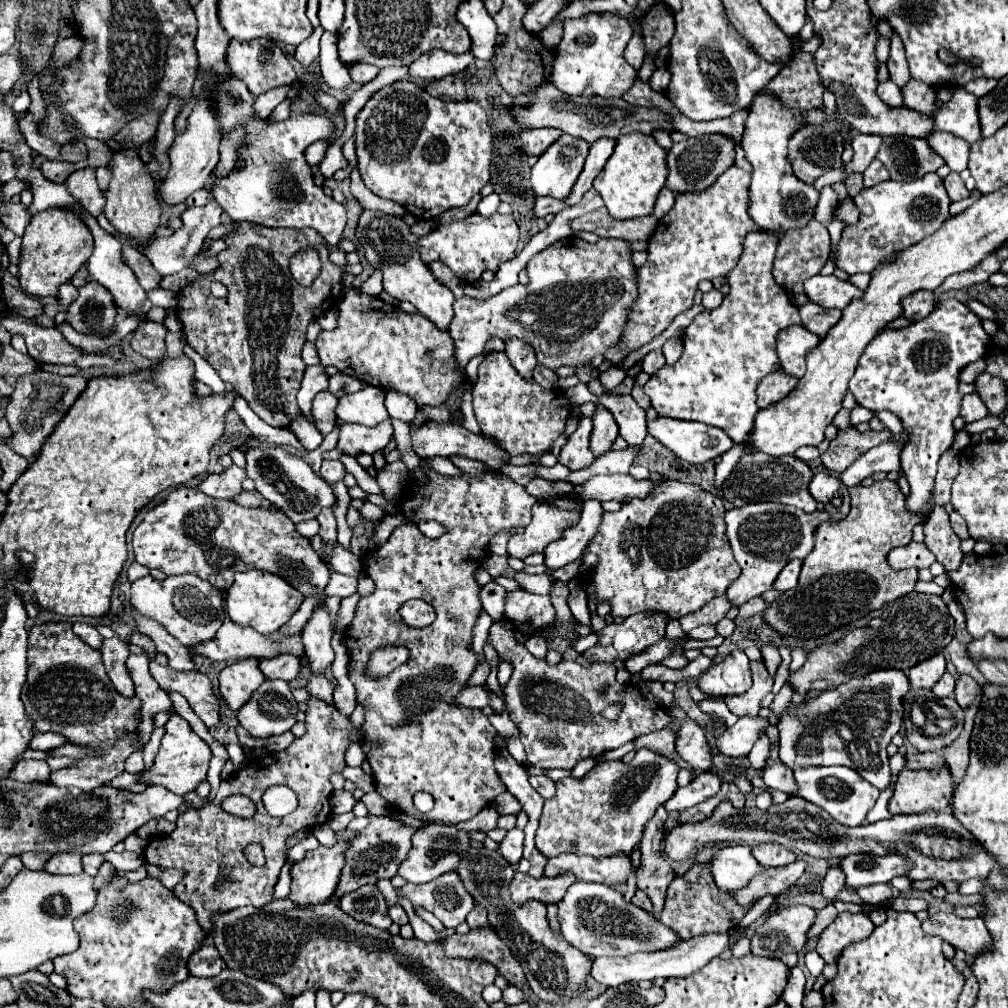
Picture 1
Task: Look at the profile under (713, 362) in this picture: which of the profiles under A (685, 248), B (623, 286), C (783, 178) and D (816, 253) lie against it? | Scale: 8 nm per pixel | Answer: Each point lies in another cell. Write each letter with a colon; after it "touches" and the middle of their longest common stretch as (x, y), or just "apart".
A: touches (742, 250)
B: apart
C: touches (768, 232)
D: touches (772, 266)

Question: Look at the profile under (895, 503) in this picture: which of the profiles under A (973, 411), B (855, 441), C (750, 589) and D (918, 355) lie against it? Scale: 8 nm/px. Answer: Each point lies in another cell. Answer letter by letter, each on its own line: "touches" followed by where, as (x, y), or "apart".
A: apart
B: apart
C: touches (814, 537)
D: touches (911, 511)

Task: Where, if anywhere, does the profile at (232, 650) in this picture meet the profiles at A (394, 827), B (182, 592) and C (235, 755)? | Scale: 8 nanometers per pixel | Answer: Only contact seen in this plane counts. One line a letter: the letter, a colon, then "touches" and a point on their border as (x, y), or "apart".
A: apart
B: touches (210, 638)
C: apart

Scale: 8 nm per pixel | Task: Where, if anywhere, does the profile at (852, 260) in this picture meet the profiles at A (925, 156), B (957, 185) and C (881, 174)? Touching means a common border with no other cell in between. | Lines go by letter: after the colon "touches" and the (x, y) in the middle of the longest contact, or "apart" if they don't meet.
A: touches (912, 179)
B: touches (946, 190)
C: touches (877, 183)

